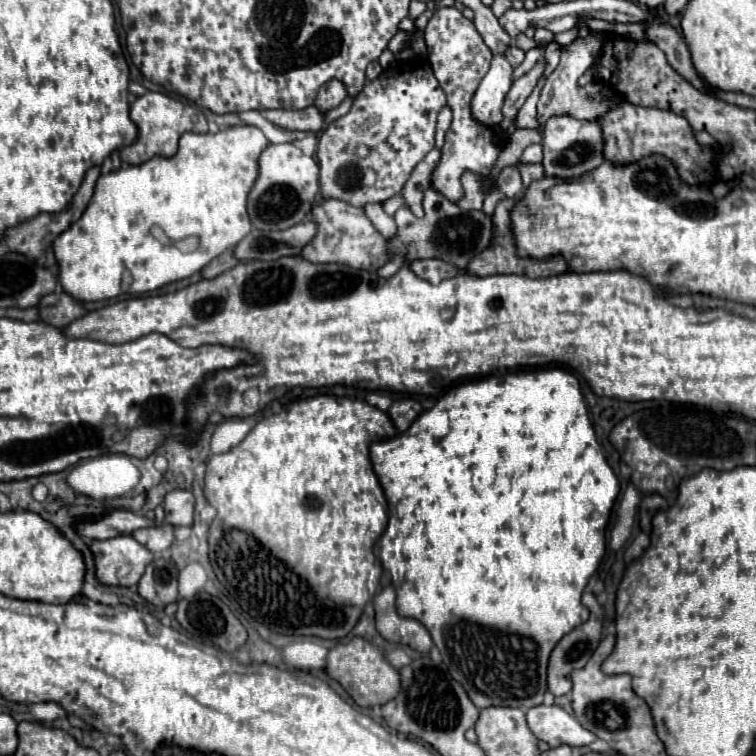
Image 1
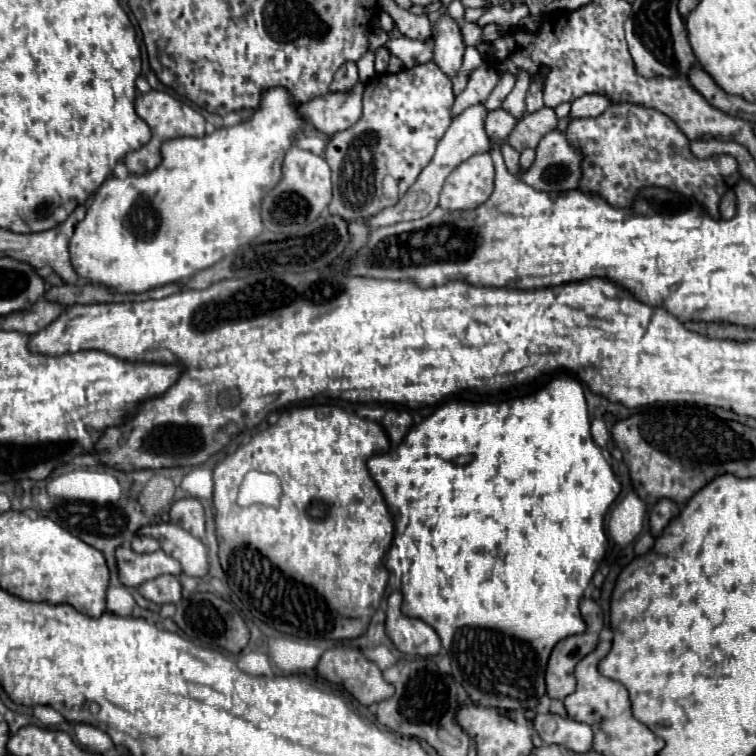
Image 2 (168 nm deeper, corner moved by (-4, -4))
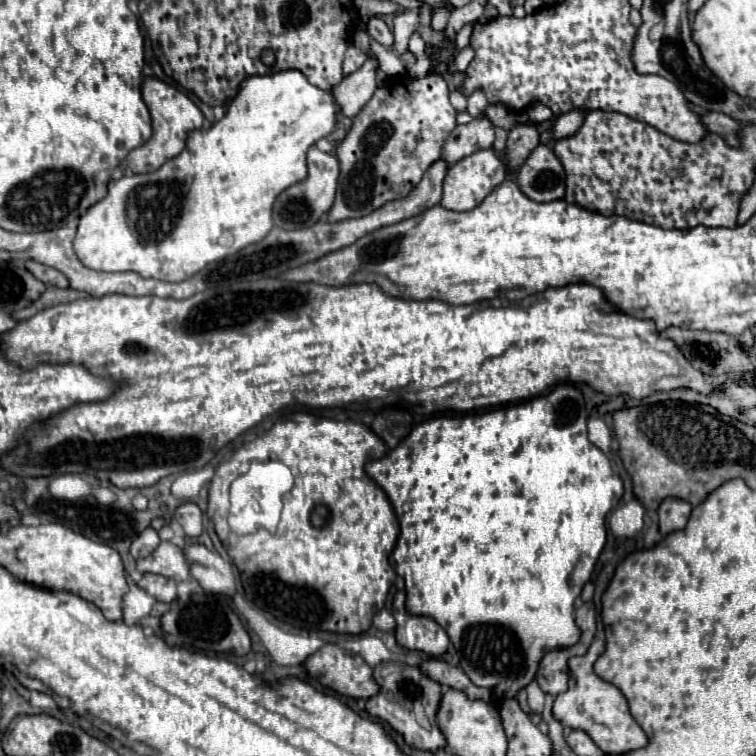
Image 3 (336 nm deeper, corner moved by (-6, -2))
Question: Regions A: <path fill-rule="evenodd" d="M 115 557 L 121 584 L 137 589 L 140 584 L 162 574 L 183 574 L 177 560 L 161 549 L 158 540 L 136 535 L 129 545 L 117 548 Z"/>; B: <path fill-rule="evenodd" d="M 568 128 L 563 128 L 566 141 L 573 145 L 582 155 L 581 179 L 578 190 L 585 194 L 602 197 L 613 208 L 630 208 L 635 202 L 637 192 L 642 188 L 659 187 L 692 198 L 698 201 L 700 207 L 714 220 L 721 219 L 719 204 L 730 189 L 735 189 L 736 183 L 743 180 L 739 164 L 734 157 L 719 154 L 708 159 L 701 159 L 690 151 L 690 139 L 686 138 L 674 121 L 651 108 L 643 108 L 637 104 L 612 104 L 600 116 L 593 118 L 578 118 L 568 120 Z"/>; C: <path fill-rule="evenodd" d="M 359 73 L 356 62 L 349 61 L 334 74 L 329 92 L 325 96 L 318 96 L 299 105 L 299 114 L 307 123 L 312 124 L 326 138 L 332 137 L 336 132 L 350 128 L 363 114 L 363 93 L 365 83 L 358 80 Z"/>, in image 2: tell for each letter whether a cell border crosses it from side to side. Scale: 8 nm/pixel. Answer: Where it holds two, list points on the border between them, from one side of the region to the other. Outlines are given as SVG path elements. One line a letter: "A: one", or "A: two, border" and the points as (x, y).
A: two, border (128, 545), (137, 552), (160, 549)
B: one
C: two, border (358, 80), (350, 89), (329, 91)

